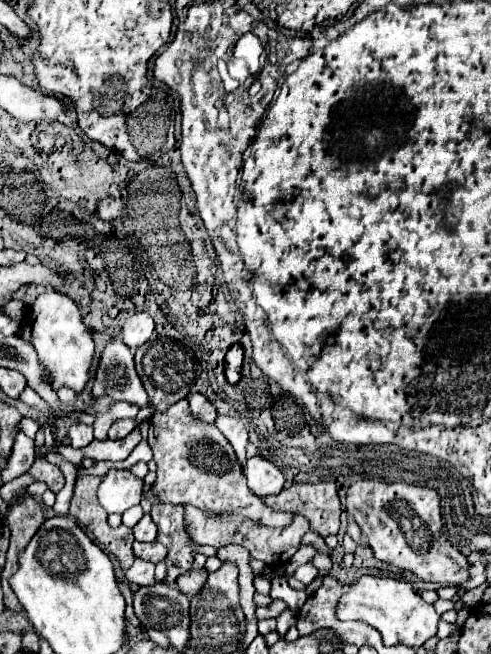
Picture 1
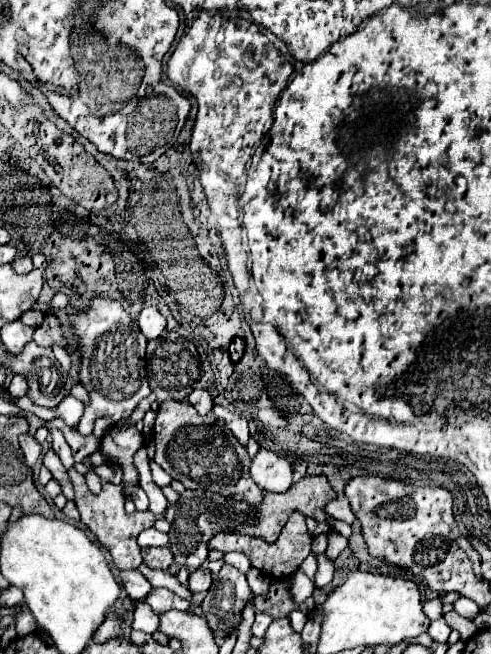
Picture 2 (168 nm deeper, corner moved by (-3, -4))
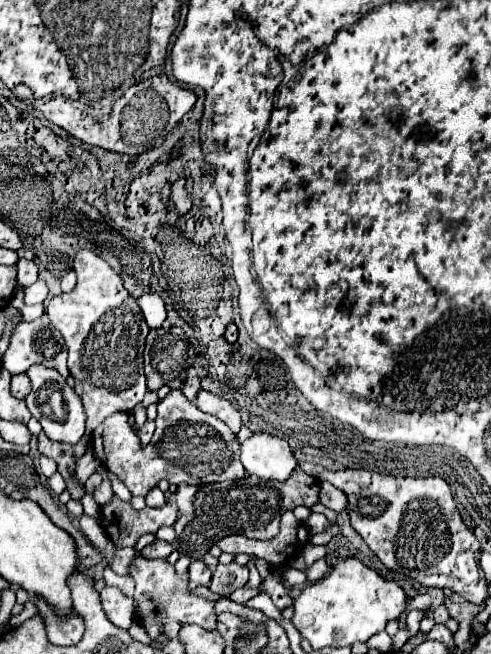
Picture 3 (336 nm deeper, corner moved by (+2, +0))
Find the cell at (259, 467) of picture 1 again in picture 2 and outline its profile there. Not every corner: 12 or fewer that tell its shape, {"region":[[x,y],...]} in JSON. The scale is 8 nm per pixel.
{"region":[[261,448],[251,458],[251,476],[261,490],[285,492],[291,464]]}

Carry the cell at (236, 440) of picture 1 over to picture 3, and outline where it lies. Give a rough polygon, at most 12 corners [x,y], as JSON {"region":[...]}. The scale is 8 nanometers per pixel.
{"region":[[200,390],[196,406],[238,434],[240,412],[224,398]]}

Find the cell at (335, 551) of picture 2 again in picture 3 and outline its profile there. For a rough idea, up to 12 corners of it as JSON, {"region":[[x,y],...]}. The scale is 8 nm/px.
{"region":[[312,514],[304,522],[310,534],[330,528],[326,516]]}

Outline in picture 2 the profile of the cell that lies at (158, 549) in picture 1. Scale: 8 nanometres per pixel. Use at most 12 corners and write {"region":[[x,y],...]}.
{"region":[[167,546],[143,548],[143,562],[149,568],[167,570],[173,554]]}

